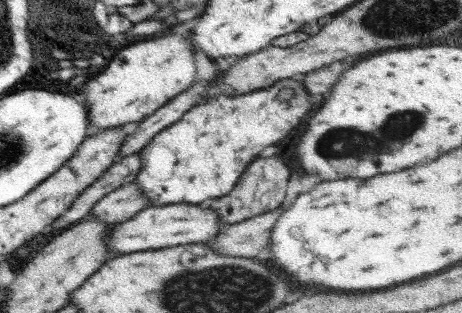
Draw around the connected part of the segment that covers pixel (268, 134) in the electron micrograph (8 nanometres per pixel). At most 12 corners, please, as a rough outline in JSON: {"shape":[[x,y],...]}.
{"shape":[[299,81],[195,105],[140,151],[151,206],[223,197],[313,103]]}

